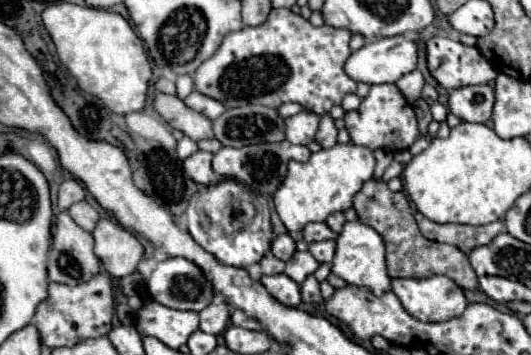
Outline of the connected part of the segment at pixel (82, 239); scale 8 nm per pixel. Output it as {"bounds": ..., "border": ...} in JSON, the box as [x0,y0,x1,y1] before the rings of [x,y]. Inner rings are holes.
{"bounds":[49,213,99,285],"border":[[[59,213],[49,251],[49,281],[77,285],[97,273],[99,259],[93,253],[91,233],[83,231],[67,213]]]}

